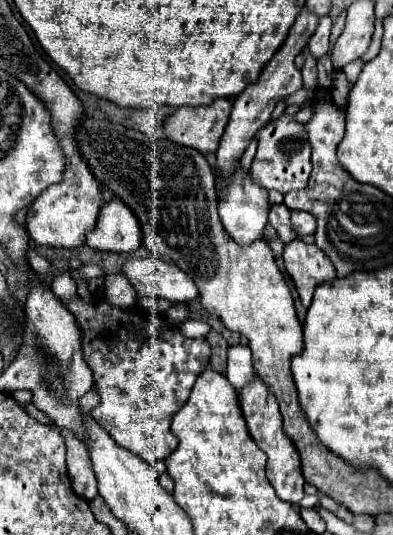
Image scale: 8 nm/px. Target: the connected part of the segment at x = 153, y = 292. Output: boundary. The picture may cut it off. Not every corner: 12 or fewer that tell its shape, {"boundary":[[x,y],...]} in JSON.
{"boundary":[[157,256],[125,262],[139,296],[199,296],[189,274]]}

